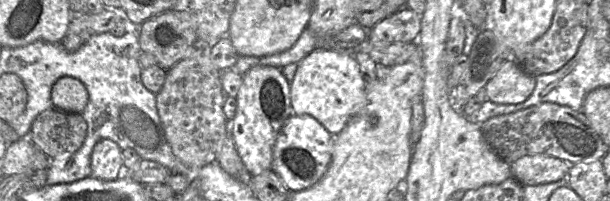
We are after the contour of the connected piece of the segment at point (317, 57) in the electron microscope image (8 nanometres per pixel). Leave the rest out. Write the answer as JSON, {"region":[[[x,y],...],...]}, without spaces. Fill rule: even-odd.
{"region":[[[317,48],[298,64],[290,83],[291,114],[308,114],[318,120],[333,136],[363,107],[366,83],[353,54]]]}

